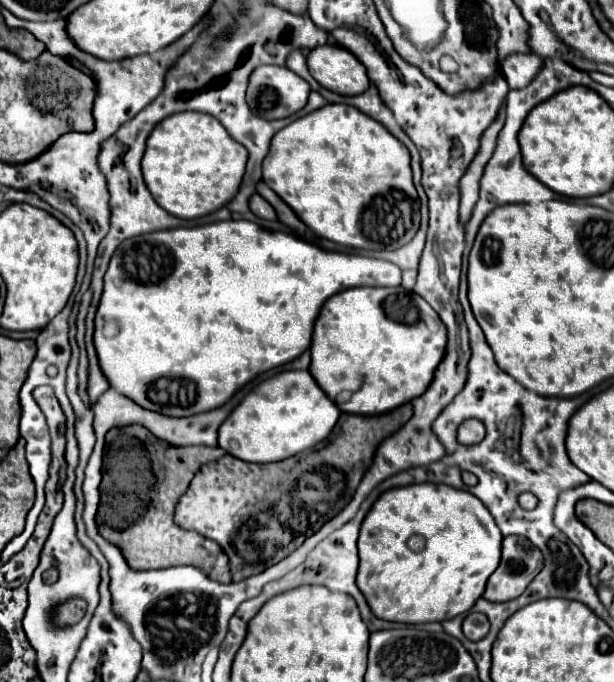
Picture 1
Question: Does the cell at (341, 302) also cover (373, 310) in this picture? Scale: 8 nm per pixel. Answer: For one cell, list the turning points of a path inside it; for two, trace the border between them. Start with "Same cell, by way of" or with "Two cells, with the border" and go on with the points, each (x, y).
Same cell, by way of (357, 317)

